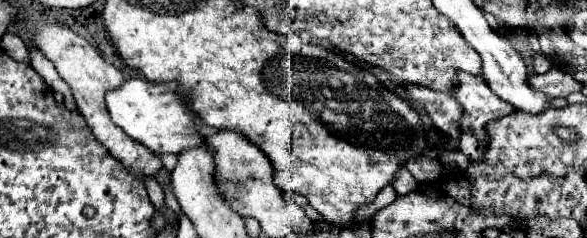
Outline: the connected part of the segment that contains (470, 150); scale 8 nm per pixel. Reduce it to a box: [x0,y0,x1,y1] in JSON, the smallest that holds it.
[453,70,515,160]

